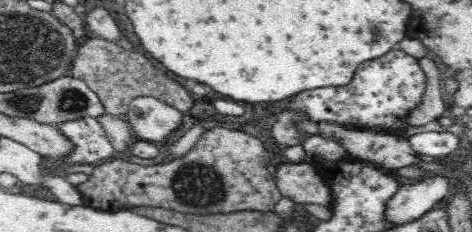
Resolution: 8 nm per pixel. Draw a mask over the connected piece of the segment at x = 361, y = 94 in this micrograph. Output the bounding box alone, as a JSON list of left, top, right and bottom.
[290,51,424,135]

